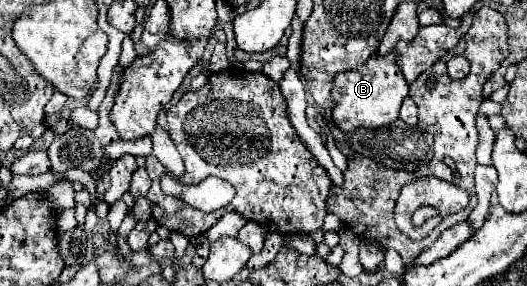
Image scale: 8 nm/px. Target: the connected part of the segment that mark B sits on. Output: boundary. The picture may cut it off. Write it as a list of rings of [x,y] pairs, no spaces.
[[[395,53],[373,55],[373,59],[367,59],[365,65],[335,75],[333,79],[335,107],[331,119],[343,133],[353,133],[361,127],[373,129],[373,127],[389,125],[393,123],[393,119],[399,117],[399,109],[407,93],[409,93],[409,85],[395,63]]]

